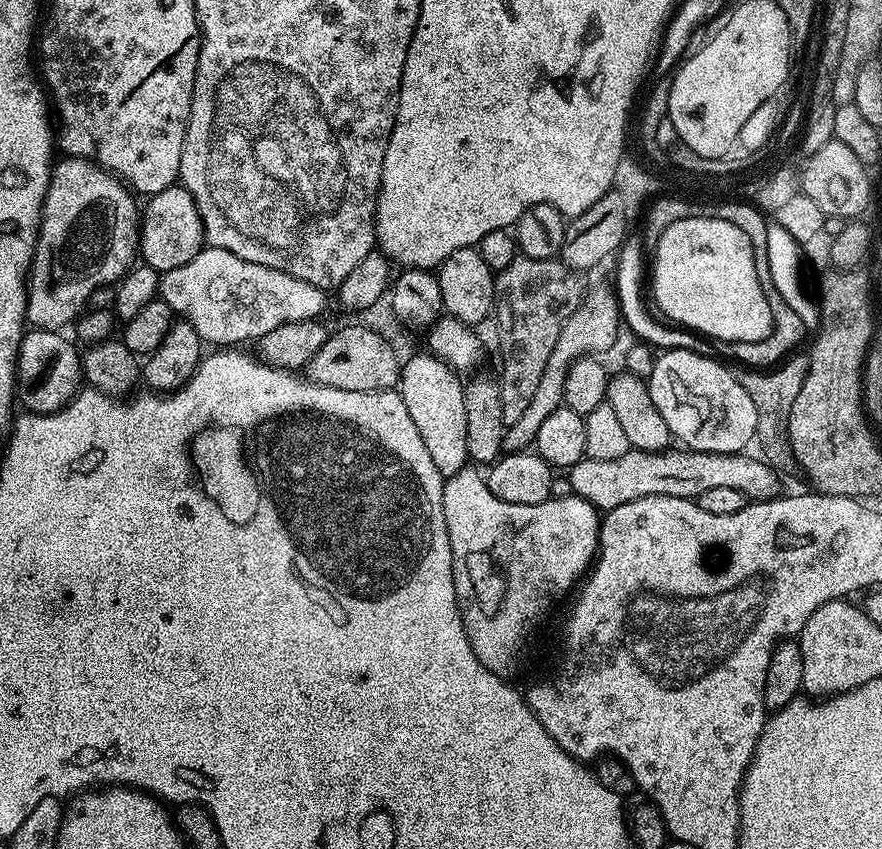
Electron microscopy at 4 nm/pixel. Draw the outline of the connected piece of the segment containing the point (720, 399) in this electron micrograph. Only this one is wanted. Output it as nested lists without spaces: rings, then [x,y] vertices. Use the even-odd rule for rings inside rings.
[[[690,349],[661,351],[653,362],[653,373],[646,379],[648,393],[654,398],[654,406],[658,406],[658,414],[666,418],[673,437],[685,449],[740,454],[757,435],[758,414],[750,394],[718,361]]]

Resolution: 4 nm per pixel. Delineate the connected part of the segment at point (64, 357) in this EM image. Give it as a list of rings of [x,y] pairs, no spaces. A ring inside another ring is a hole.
[[[47,328],[25,331],[16,355],[16,382],[19,403],[24,403],[29,413],[45,416],[56,412],[67,406],[80,391],[82,352],[71,339],[69,340],[59,331]]]

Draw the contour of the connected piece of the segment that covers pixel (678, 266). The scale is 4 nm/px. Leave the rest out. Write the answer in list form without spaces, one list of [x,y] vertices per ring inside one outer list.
[[[685,214],[678,222],[674,222],[674,226],[666,226],[666,230],[662,230],[655,237],[656,257],[653,260],[651,257],[650,268],[652,264],[652,296],[656,299],[657,306],[669,316],[669,318],[667,317],[669,321],[675,322],[694,333],[703,334],[713,341],[724,340],[723,342],[728,344],[762,342],[762,338],[766,338],[772,329],[772,315],[770,314],[770,302],[766,302],[766,294],[762,290],[762,282],[758,282],[758,270],[754,262],[754,250],[750,246],[750,238],[746,238],[746,234],[742,234],[742,230],[738,230],[738,226],[722,222],[722,218],[714,218],[711,214],[692,215]]]

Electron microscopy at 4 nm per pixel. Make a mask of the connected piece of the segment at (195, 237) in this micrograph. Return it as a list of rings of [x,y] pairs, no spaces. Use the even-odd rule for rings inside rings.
[[[173,186],[149,196],[145,204],[148,205],[143,205],[140,218],[140,251],[138,256],[143,263],[150,265],[155,272],[163,274],[174,270],[175,267],[183,266],[186,262],[190,262],[200,252],[201,248],[205,247],[204,218],[198,214],[198,206],[194,202],[194,198],[183,186]]]

